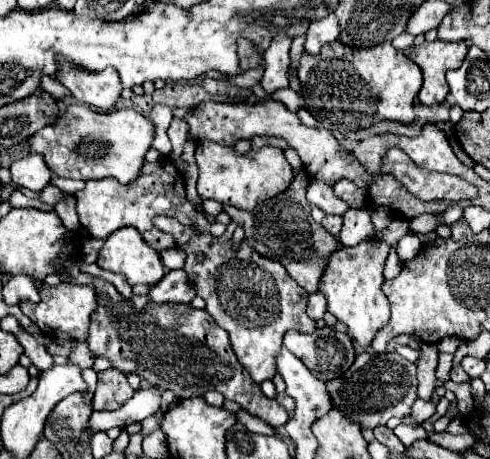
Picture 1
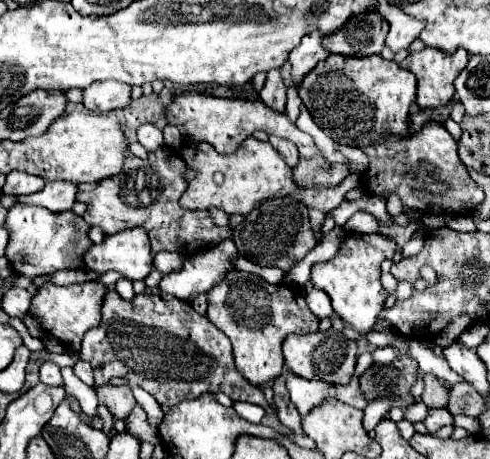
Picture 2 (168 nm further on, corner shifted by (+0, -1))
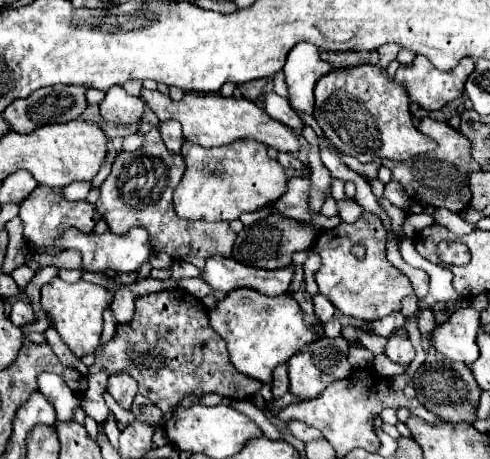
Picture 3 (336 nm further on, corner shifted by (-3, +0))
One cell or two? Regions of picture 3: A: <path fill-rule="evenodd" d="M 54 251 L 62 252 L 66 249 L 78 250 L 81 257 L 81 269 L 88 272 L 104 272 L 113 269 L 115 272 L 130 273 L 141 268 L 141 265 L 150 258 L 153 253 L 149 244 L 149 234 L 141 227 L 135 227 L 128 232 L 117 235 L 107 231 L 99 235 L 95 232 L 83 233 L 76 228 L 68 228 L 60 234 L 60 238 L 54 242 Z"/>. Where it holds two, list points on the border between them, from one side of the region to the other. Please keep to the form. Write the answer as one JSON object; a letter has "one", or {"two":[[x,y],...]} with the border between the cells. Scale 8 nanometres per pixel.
{"A":"one"}

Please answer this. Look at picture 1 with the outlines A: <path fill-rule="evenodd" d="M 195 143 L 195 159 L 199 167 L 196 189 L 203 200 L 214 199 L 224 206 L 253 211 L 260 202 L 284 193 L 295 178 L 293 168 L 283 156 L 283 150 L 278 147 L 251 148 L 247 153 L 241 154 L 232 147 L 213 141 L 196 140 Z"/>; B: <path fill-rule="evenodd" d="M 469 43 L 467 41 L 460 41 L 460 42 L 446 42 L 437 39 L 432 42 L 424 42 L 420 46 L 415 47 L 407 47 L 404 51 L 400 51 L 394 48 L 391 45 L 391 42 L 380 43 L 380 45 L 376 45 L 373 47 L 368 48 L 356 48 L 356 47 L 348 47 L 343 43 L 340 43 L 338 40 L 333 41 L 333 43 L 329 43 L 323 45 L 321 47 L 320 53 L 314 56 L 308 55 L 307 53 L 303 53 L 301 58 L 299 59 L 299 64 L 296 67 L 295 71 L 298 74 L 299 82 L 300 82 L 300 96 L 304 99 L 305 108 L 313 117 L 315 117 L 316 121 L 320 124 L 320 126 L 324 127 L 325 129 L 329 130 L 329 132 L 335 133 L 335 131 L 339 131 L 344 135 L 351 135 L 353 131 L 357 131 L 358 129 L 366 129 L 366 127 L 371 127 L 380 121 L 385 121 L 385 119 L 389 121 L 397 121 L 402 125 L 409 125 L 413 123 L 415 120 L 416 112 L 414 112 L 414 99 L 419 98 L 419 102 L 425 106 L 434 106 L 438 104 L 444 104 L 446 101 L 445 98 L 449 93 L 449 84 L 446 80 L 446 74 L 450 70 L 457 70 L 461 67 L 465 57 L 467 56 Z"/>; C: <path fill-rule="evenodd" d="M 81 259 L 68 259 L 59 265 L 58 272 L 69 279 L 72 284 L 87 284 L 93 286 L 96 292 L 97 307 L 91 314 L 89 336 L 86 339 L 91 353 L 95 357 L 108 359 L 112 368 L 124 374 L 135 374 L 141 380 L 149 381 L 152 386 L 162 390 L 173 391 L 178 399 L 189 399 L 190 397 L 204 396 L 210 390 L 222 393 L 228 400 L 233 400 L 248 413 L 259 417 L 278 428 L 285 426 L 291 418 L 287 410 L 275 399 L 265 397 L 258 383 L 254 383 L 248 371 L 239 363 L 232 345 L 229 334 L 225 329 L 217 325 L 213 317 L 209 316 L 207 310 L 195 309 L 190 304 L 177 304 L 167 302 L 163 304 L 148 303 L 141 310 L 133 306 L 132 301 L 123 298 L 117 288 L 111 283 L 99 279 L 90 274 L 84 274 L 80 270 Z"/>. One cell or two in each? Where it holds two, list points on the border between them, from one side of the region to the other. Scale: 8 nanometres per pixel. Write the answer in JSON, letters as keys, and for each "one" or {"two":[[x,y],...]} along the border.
{"A":"one","B":{"two":[[402,51],[416,64],[421,72],[422,83],[416,94],[417,96]]},"C":"one"}

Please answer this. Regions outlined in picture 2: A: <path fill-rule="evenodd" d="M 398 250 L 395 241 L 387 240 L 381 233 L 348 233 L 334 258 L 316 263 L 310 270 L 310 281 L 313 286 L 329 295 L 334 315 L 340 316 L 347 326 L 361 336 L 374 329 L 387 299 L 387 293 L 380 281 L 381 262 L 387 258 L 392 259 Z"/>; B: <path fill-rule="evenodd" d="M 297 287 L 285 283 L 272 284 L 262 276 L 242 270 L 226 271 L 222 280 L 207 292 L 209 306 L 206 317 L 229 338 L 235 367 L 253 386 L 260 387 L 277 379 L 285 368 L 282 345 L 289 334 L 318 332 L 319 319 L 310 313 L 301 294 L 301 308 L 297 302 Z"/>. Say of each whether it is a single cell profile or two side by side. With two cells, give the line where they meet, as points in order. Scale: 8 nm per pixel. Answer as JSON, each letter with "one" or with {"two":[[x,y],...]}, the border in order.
{"A":"one","B":"one"}

